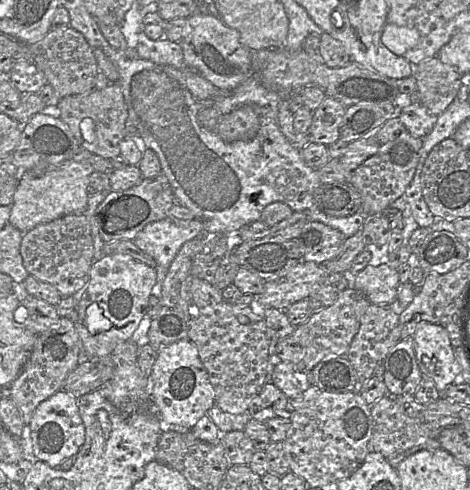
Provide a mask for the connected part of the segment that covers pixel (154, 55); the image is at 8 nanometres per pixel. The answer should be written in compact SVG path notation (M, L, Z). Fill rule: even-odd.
M143 30L137 40L138 57L156 64L169 65L176 69L186 67L181 46L165 38L158 40L149 39Z

